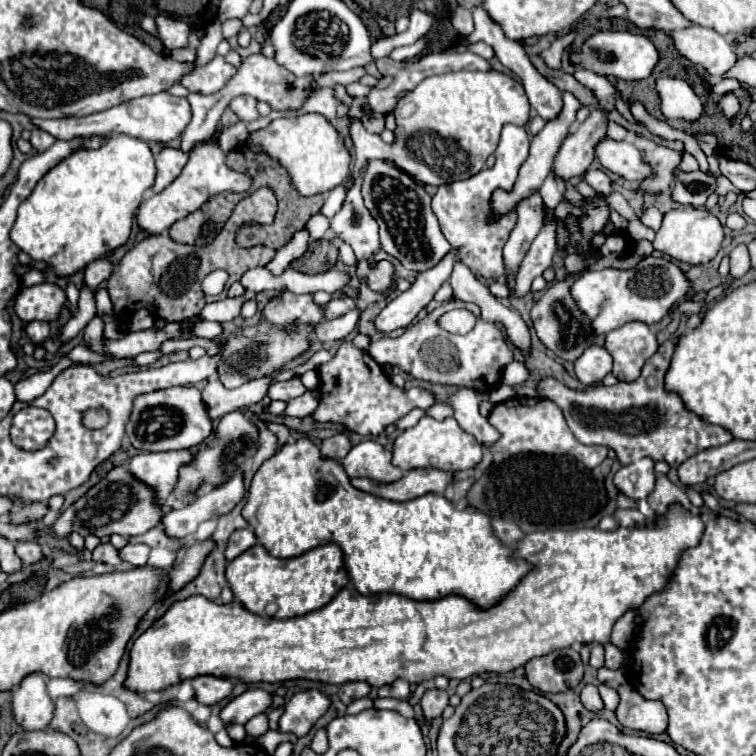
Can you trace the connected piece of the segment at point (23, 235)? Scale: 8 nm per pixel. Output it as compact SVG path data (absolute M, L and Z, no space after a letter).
M111 135L103 149L81 149L71 157L63 159L53 167L33 189L33 193L21 203L17 221L11 231L11 241L25 251L33 261L45 261L57 277L69 277L89 263L109 257L111 251L125 245L135 211L139 209L145 191L153 187L155 163L149 145L143 139L133 139L127 135Z

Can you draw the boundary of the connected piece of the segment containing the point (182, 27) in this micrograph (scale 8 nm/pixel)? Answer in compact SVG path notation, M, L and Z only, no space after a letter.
M159 13L155 17L155 25L157 25L157 33L159 33L159 37L167 49L187 47L187 37L189 37L191 29L185 21L173 19L165 13Z

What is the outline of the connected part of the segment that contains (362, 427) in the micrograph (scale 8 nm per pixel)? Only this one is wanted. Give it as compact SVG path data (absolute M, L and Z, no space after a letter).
M343 343L335 357L317 369L321 379L321 399L319 409L313 413L315 421L335 421L351 431L375 439L377 435L383 435L389 425L393 425L397 419L407 415L411 409L429 409L435 401L433 395L423 389L397 389L391 385L383 369L377 361L369 357L367 351L357 349L353 343Z

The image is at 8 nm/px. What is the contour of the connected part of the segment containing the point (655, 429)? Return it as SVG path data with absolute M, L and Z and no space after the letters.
M685 299L677 305L681 323L675 335L667 339L663 345L659 345L659 351L643 365L641 375L635 381L631 383L623 381L613 387L595 385L587 391L573 391L555 379L545 379L537 385L539 397L555 401L563 409L569 429L581 443L611 447L623 465L629 465L643 457L651 457L653 461L667 461L673 469L677 469L689 457L705 449L729 443L733 435L727 429L723 429L721 425L711 425L701 417L697 417L693 411L685 407L681 397L673 391L667 391L663 383L663 377L669 371L671 357L677 347L677 341L687 329L689 317L695 313L701 313L701 309L703 309L703 301Z

